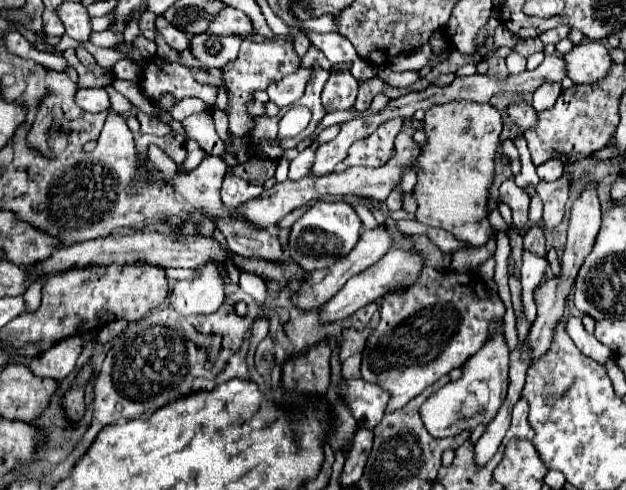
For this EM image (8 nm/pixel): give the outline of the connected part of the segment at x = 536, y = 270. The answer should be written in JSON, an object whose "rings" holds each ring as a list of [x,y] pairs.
{"rings":[[[522,251],[522,269],[520,269],[520,281],[522,281],[522,303],[526,317],[536,317],[536,303],[534,303],[534,289],[542,281],[544,269],[549,263],[544,257],[538,257],[532,251]]]}

